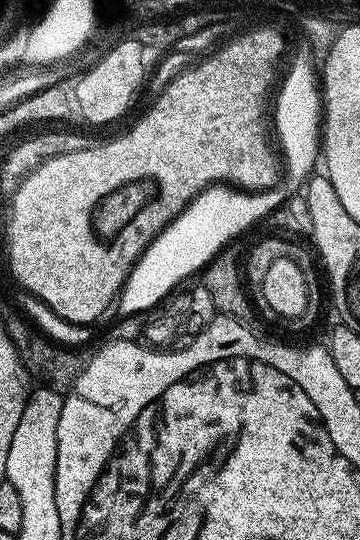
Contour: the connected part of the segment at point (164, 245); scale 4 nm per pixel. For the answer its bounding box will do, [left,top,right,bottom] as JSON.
[116,177,306,316]

